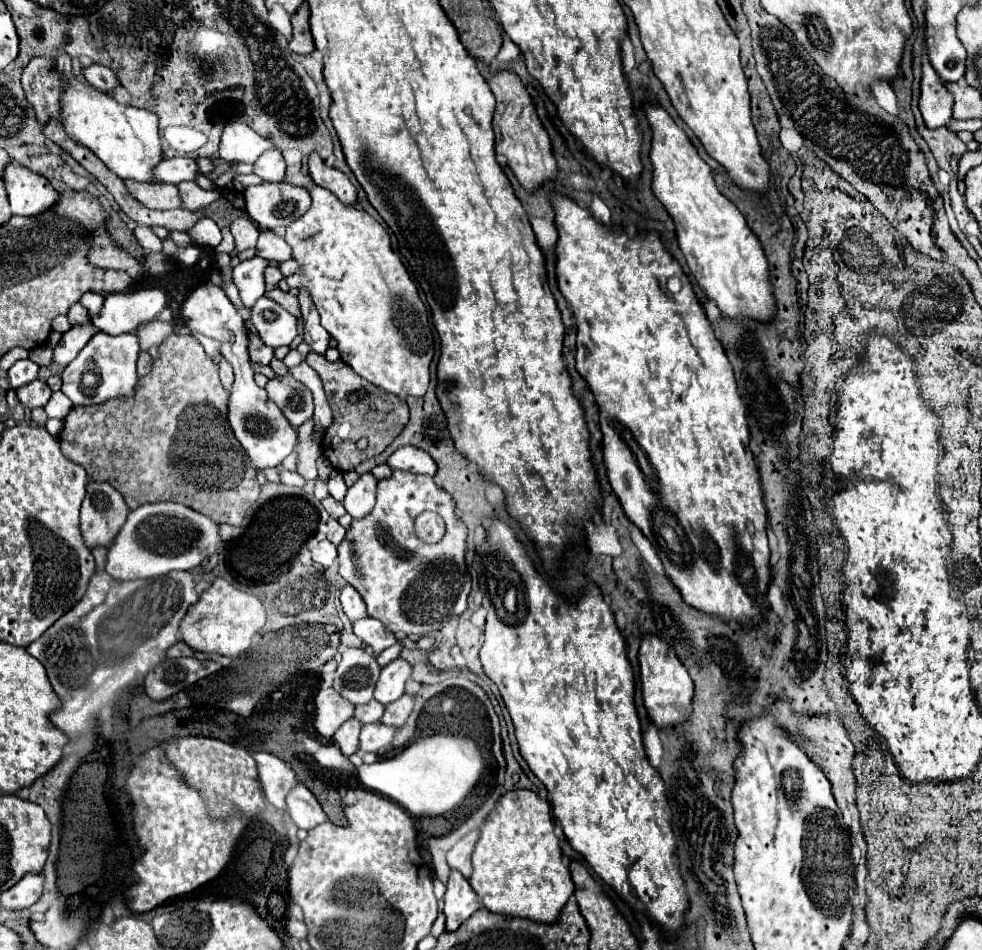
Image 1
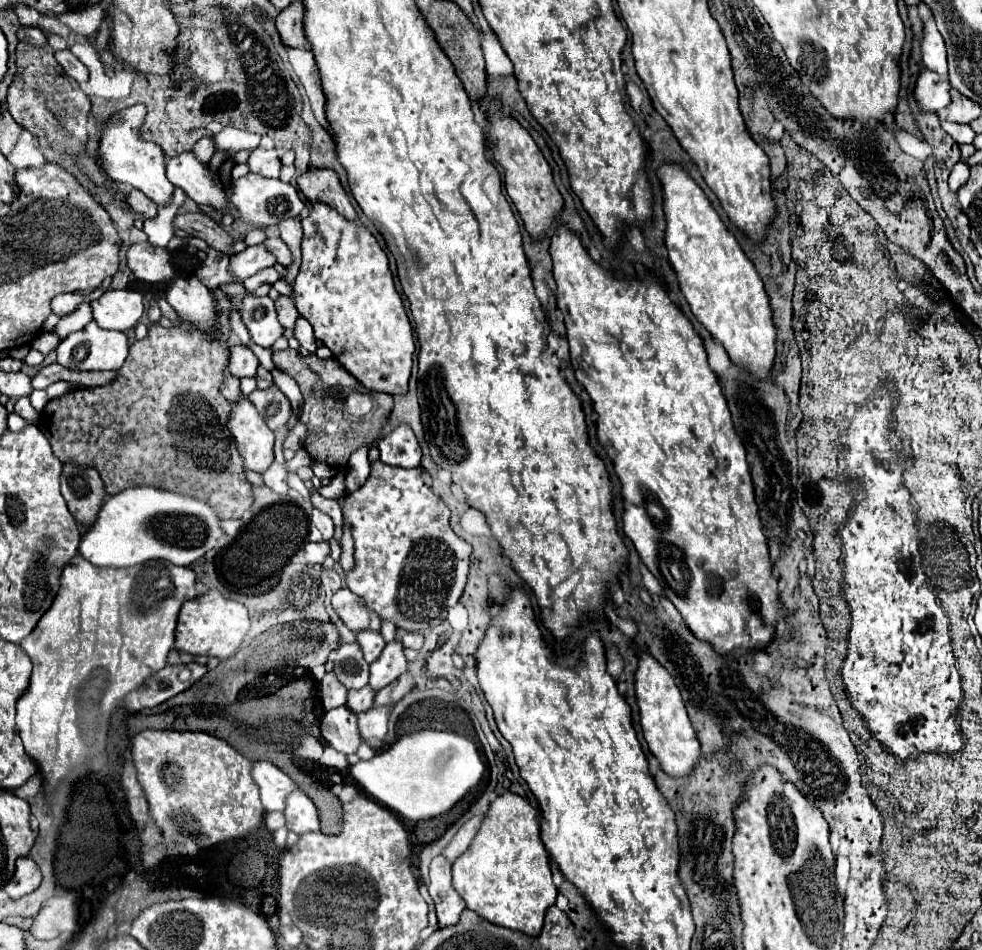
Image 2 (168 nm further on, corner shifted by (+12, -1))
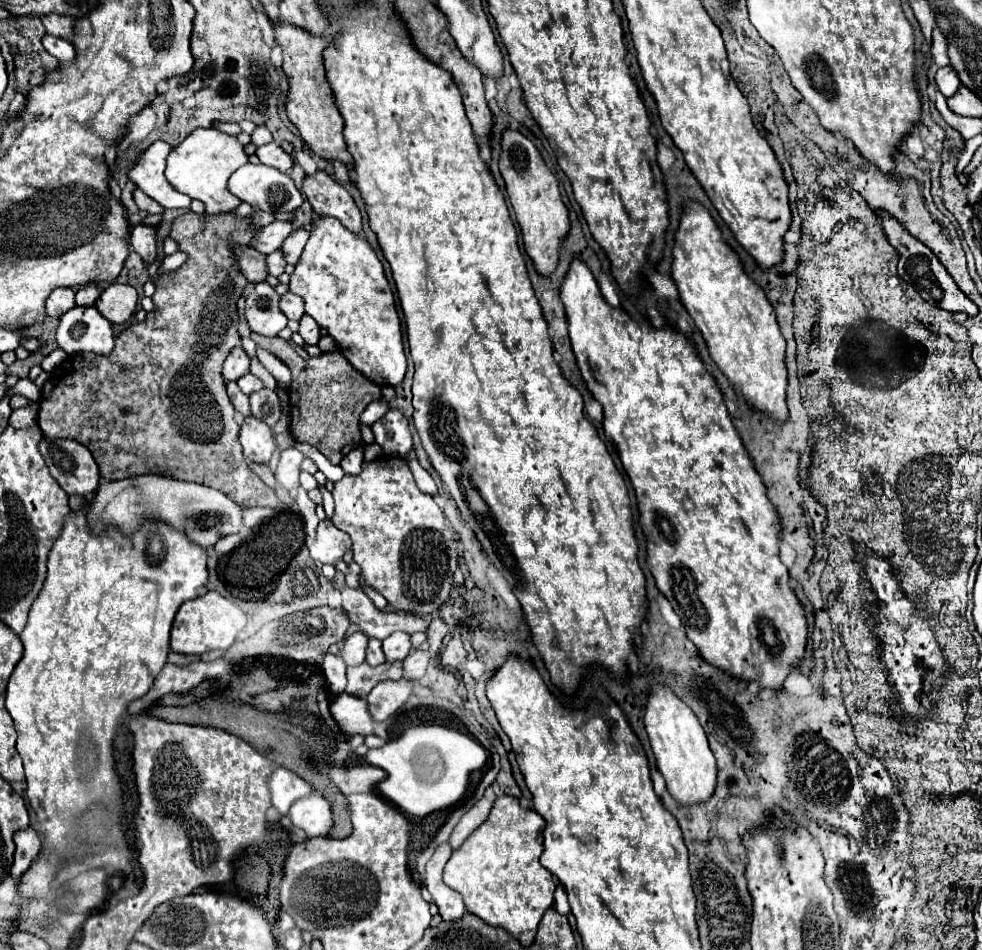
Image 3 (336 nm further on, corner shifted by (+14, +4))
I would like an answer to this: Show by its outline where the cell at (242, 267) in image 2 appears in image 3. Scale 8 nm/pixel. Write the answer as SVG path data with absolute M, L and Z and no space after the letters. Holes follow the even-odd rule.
M273 221L261 229L261 233L253 239L251 247L261 253L271 253L273 249L279 249L283 241L293 231L293 225L289 221Z

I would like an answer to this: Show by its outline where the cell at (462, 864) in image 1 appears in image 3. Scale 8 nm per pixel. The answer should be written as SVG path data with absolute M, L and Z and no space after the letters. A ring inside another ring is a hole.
M487 787L485 795L461 817L461 821L457 823L457 827L453 829L451 833L451 839L449 839L449 845L453 849L461 847L461 843L487 819L489 811L491 811L491 805L495 801L495 793L493 793L493 787Z

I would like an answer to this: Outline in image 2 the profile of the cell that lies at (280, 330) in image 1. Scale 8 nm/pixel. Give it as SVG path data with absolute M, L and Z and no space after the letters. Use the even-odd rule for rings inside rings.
M245 294L241 320L247 326L253 342L263 348L271 348L271 344L283 334L283 326L277 320L277 312L269 296L259 298L253 294Z

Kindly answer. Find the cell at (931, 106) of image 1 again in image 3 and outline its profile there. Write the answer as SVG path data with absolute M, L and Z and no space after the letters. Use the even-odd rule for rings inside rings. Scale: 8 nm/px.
M951 65L939 69L935 81L937 81L939 91L941 91L945 97L951 97L951 95L959 89L959 85L961 85L961 81L959 81L959 77L957 77L957 71L955 71Z

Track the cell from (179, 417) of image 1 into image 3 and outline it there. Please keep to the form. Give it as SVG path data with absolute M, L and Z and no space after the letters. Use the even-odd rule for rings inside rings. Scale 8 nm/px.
M189 211L175 217L169 237L177 241L179 251L187 253L187 261L179 269L159 275L153 293L155 311L147 313L145 321L123 329L115 339L113 353L79 353L67 357L49 373L49 379L41 389L37 417L37 425L45 437L69 437L85 445L99 465L101 477L107 481L143 475L149 469L157 469L159 473L167 471L181 481L193 481L219 489L245 507L275 507L279 503L275 491L247 467L241 453L239 423L221 375L225 357L233 347L241 345L241 337L237 333L237 301L249 283L237 265L233 247L249 247L257 233L259 229L251 227L251 217L237 217L233 213L197 215ZM199 341L223 343L219 347L211 347L209 351L197 351Z

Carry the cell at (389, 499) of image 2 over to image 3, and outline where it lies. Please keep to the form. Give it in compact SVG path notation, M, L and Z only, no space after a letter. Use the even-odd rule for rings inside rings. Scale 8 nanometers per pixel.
M383 455L375 461L363 463L359 475L345 475L333 489L335 515L333 525L345 531L353 541L353 559L361 567L361 577L373 585L389 605L399 611L429 615L437 611L449 597L453 573L457 569L457 541L445 527L445 515L431 495L417 489L407 459Z

